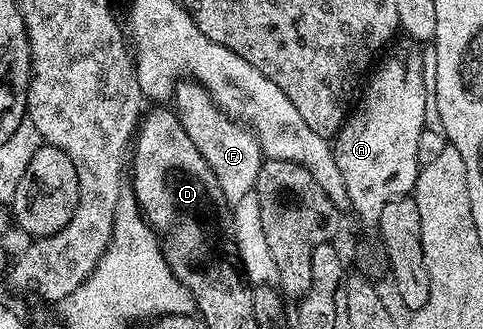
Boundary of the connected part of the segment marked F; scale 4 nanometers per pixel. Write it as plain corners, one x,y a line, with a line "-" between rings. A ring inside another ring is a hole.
179,83
174,91
172,103
180,125
184,125
184,133
188,133
188,138
196,144
196,149
200,149
200,157
208,161
208,169
212,169
220,185
220,193
224,193
227,203
233,205
244,201
254,189
256,177
264,162
262,149
253,131
246,124
224,114
214,98
199,83

